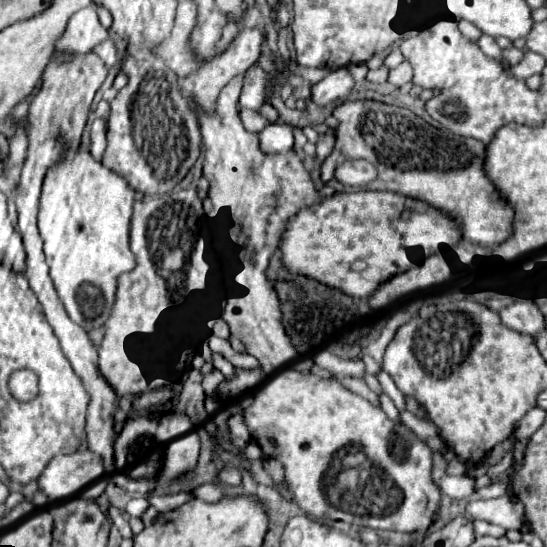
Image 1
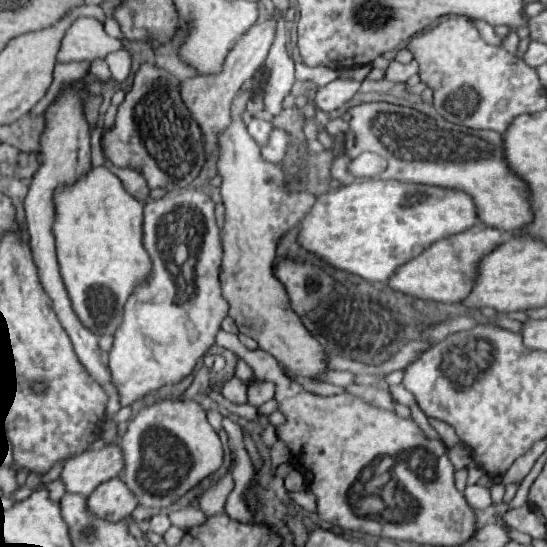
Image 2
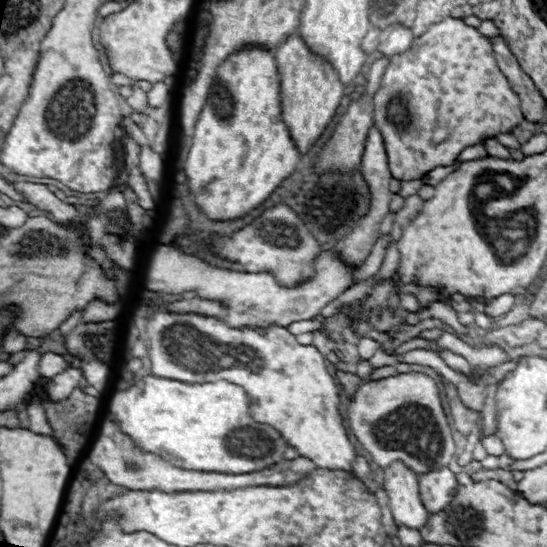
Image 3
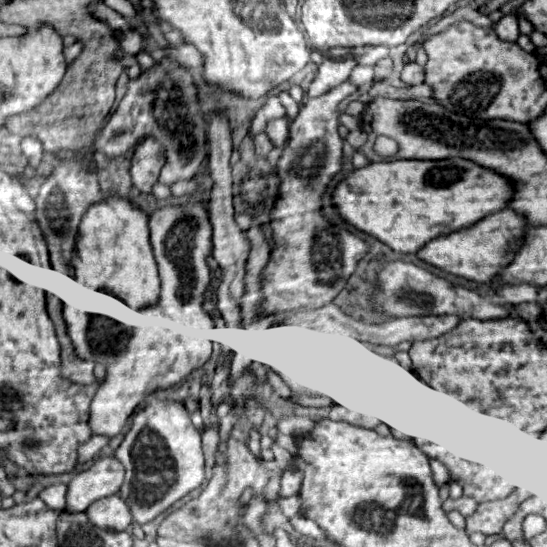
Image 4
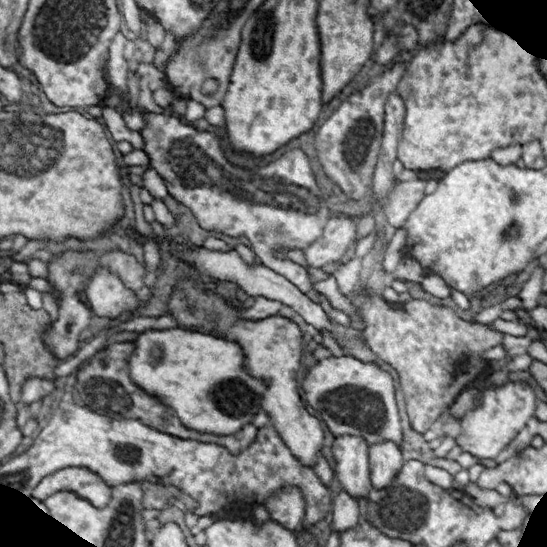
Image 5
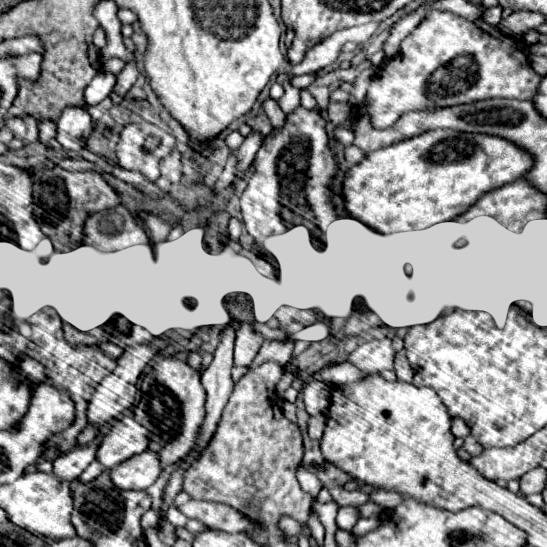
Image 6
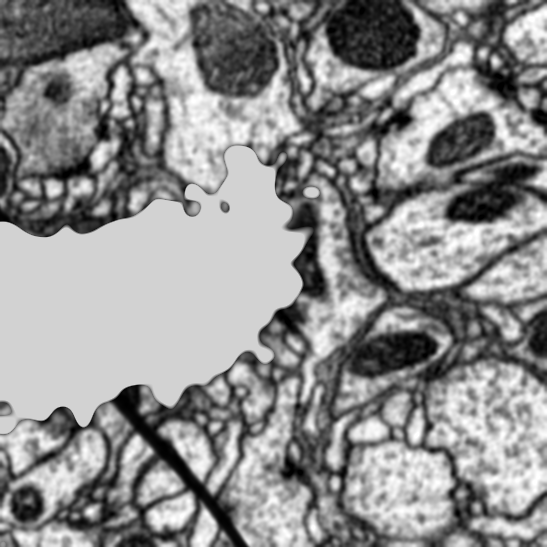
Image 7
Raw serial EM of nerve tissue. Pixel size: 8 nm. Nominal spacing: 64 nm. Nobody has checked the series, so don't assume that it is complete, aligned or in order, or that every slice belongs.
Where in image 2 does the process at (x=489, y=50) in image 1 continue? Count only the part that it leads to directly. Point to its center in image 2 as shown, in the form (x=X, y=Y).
(x=487, y=32)

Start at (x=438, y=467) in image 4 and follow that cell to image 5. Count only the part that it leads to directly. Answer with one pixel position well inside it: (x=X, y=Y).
(x=503, y=156)

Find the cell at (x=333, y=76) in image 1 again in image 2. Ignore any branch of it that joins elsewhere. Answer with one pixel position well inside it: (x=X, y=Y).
(x=340, y=91)

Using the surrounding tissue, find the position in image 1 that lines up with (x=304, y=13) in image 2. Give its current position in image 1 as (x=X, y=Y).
(x=298, y=11)

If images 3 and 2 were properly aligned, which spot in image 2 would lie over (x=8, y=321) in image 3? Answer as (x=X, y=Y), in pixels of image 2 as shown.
(x=151, y=14)

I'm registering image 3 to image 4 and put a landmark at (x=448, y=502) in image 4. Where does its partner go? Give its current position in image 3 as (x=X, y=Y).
(x=515, y=153)

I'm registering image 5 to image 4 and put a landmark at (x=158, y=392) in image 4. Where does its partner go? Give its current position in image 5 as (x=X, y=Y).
(x=302, y=377)

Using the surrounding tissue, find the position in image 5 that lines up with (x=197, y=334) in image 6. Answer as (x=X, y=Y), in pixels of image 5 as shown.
(x=297, y=336)

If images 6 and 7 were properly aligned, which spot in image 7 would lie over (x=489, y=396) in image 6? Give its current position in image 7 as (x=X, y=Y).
(x=499, y=455)

